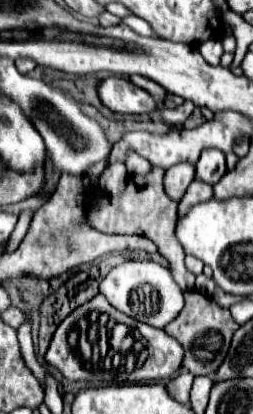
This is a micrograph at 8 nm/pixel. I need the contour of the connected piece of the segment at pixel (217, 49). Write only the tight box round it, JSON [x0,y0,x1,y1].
[199,40,223,66]

